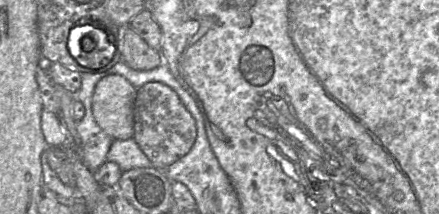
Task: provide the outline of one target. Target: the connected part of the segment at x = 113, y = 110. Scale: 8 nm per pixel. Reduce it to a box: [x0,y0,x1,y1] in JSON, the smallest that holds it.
[92,75,136,140]

